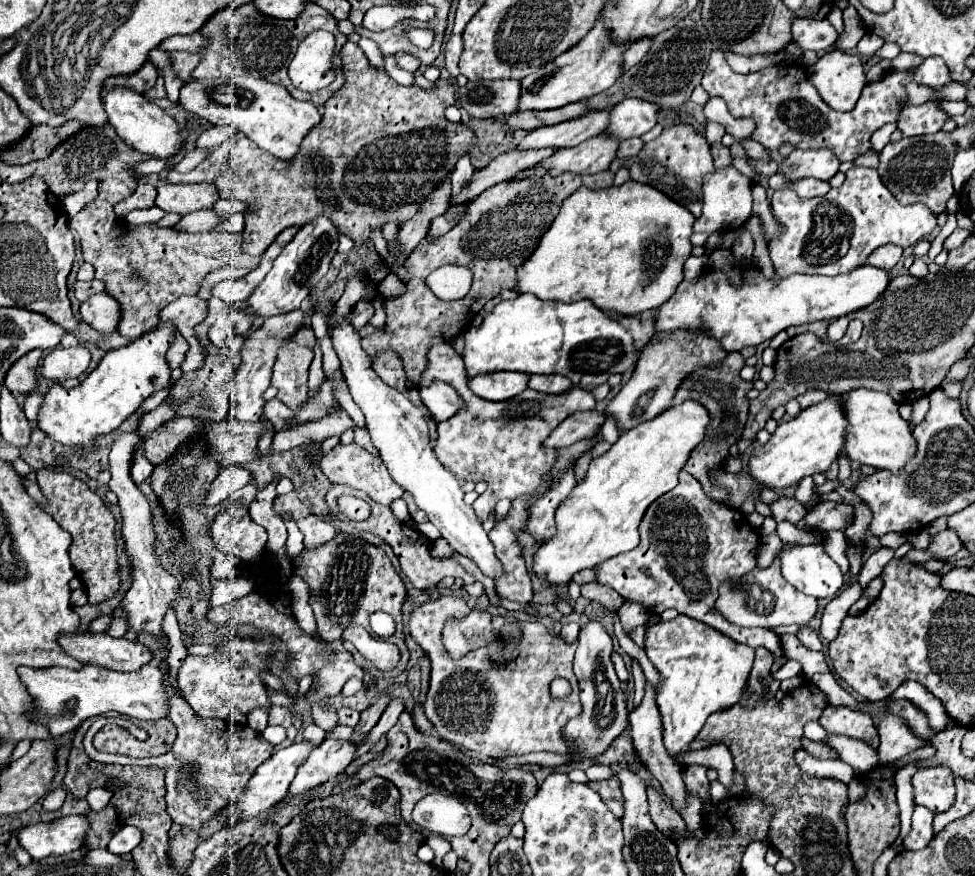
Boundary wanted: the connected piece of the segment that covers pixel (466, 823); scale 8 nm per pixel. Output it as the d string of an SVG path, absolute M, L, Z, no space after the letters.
M443 794L425 796L413 808L413 822L443 837L464 835L471 826L467 808L457 798Z

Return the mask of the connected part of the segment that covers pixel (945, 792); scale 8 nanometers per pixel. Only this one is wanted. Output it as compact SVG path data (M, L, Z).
M945 766L917 770L913 776L915 804L927 806L933 812L949 810L949 806L955 800L953 780L955 780L953 772Z

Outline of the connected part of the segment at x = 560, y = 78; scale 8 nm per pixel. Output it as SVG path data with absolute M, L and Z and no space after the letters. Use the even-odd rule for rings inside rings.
M599 16L595 26L579 44L575 44L573 48L569 48L569 52L563 52L553 62L537 70L535 76L529 74L521 80L521 102L517 110L561 108L565 104L587 100L589 96L611 88L623 74L623 54L627 52L627 48L629 44L621 44L611 38L609 28L605 28L605 18Z

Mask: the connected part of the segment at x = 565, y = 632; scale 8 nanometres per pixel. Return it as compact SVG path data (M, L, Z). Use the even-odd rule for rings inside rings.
M571 622L571 624L565 624L561 628L561 638L567 642L567 644L573 644L577 640L577 634L579 634L579 624L577 622Z

